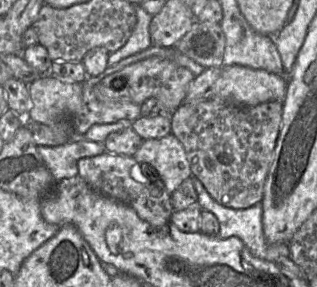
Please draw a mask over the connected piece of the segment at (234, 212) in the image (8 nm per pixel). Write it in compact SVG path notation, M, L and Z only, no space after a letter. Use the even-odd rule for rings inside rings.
M192 175L191 179L198 197L197 206L212 212L219 221L220 238L236 236L253 256L270 262L276 262L279 257L289 257L288 244L267 243L262 227L261 202L246 209L229 208L216 202L197 177Z

